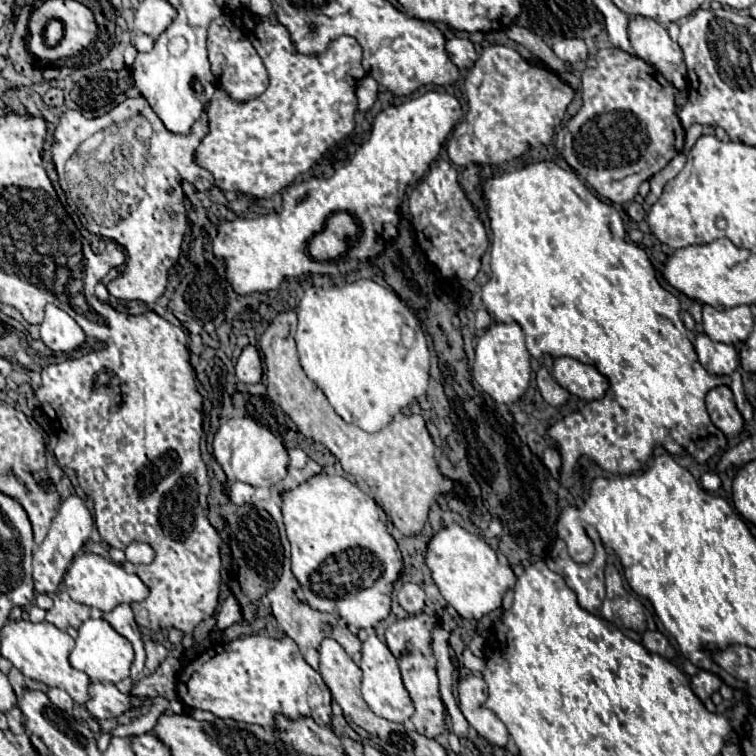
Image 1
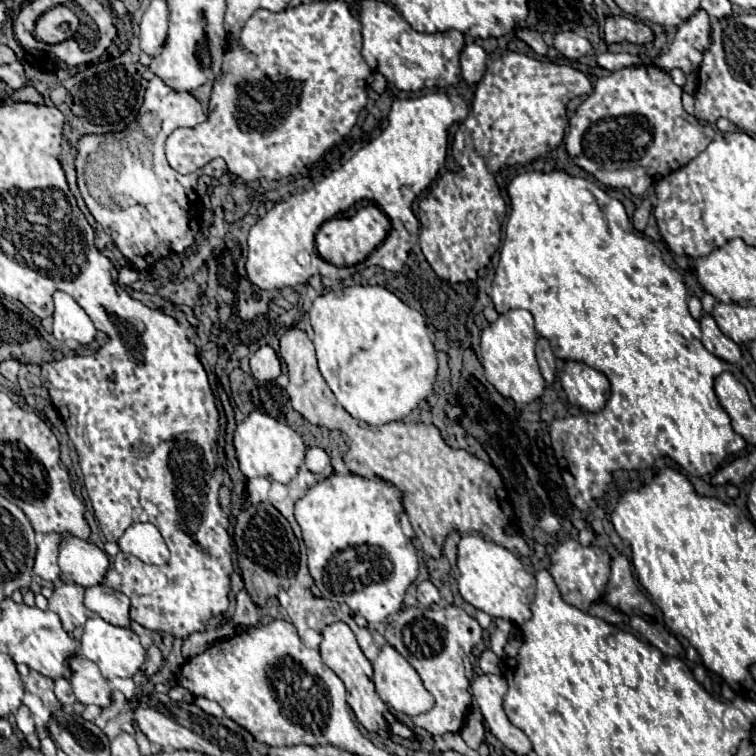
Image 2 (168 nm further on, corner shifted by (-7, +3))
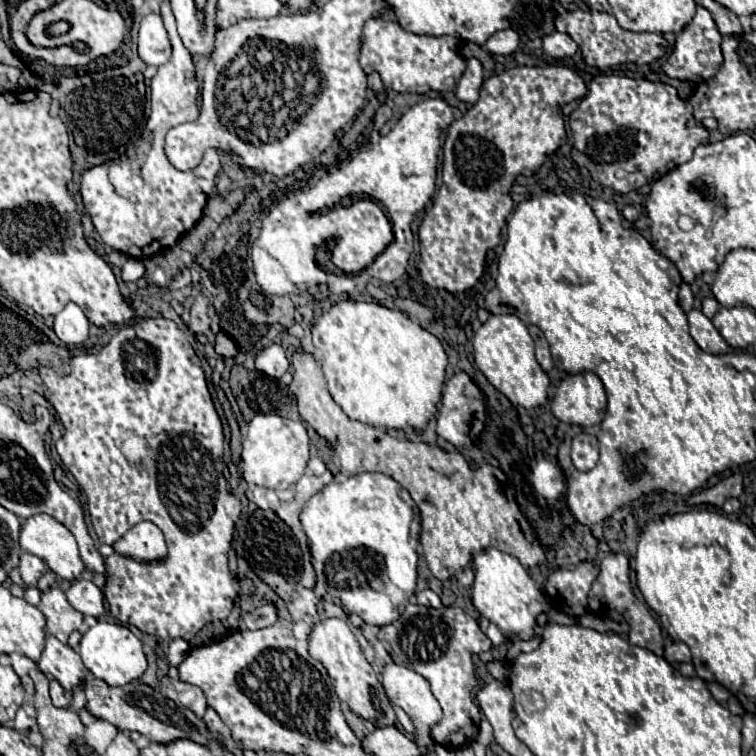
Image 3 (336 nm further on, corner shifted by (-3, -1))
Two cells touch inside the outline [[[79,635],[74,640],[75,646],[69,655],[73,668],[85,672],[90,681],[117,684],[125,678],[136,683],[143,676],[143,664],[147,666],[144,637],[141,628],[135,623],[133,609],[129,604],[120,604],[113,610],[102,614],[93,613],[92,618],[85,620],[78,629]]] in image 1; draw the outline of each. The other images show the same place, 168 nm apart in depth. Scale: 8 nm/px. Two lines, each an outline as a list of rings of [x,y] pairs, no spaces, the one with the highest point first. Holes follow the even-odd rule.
[[[120,604],[115,606],[113,610],[104,612],[101,614],[103,620],[106,620],[110,626],[117,631],[118,634],[127,638],[134,649],[134,659],[131,666],[129,678],[133,683],[136,683],[138,678],[143,676],[145,671],[143,670],[143,664],[145,670],[147,666],[146,652],[144,649],[144,637],[141,638],[143,633],[141,628],[135,623],[133,609],[129,604]]]
[[[93,613],[92,618],[85,620],[78,629],[79,635],[74,640],[75,646],[69,655],[69,663],[73,668],[85,672],[90,681],[117,684],[129,677],[134,659],[134,649],[127,638],[118,634],[116,630],[101,614]]]

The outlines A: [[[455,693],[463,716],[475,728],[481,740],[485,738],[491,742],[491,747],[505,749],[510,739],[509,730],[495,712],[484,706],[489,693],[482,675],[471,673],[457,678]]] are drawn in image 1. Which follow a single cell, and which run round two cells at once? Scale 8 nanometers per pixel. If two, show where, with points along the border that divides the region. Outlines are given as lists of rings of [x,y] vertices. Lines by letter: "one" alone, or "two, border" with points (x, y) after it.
A: one

